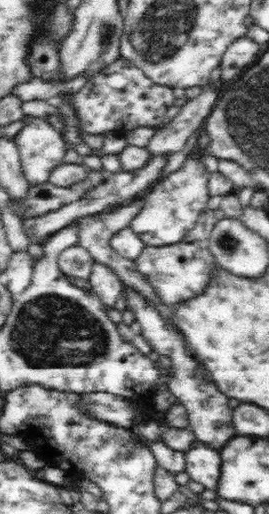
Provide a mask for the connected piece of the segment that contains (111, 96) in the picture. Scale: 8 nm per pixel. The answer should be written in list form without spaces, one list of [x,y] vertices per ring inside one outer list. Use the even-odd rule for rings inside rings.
[[[121,56],[107,63],[103,70],[97,69],[89,74],[87,83],[73,96],[73,103],[79,109],[84,120],[85,132],[117,132],[123,134],[136,127],[155,128],[166,120],[166,110],[175,102],[173,87],[162,85],[151,80],[140,68]],[[120,72],[127,88],[111,88],[107,84],[107,75]]]

